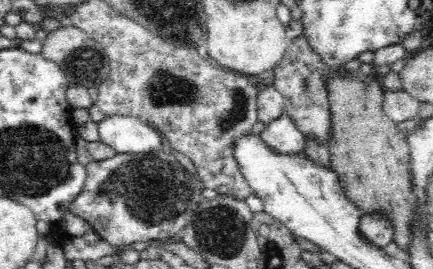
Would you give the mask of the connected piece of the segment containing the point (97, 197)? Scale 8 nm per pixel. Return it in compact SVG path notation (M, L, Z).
M166 151L120 153L102 161L91 160L85 167L86 182L69 205L69 211L85 219L102 240L116 248L178 236L192 220L202 199L203 188L197 175L184 169Z

